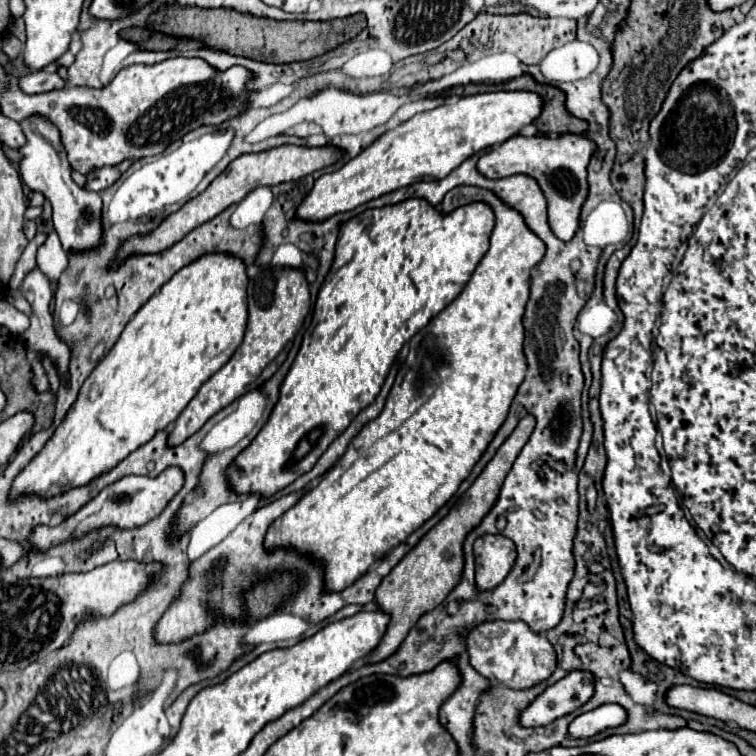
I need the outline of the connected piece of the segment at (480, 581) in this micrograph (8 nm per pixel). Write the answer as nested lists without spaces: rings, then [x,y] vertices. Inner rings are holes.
[[[487,534],[475,540],[475,580],[479,590],[495,588],[515,564],[515,544],[503,534]]]

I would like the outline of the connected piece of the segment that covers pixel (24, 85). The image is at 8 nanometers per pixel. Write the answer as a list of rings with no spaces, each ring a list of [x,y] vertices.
[[[31,72],[27,76],[19,78],[19,88],[25,94],[41,94],[41,92],[51,92],[51,90],[59,90],[63,88],[65,82],[61,80],[61,76],[57,72]]]

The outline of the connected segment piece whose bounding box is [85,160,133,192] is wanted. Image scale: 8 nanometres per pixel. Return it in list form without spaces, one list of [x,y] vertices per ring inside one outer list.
[[[125,160],[117,166],[103,166],[103,168],[93,168],[87,174],[87,182],[85,182],[85,190],[93,190],[93,192],[101,192],[105,188],[109,188],[113,182],[119,180],[119,176],[131,166],[133,160]]]

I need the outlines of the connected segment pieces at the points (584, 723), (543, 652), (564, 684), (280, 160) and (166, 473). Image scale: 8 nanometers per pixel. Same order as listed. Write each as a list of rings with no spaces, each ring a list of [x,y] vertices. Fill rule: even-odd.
[[[603,704],[591,712],[577,716],[569,724],[569,736],[571,738],[591,738],[607,728],[621,726],[625,720],[627,720],[627,712],[623,712],[619,704]]]
[[[491,620],[475,624],[467,636],[465,646],[471,666],[489,682],[502,684],[513,690],[531,688],[541,680],[547,680],[557,668],[557,656],[553,644],[539,632],[533,632],[521,620]]]
[[[569,672],[559,682],[547,686],[519,716],[525,728],[547,726],[553,720],[577,710],[593,696],[593,676],[589,672]]]
[[[285,144],[285,146],[271,148],[271,150],[257,152],[257,154],[243,154],[237,160],[233,160],[227,166],[227,170],[221,176],[217,176],[203,194],[189,200],[181,210],[167,216],[153,232],[135,234],[135,236],[127,238],[115,256],[115,264],[123,264],[127,260],[127,256],[133,256],[133,254],[159,254],[159,252],[171,248],[173,244],[177,244],[183,236],[187,236],[187,232],[195,230],[197,226],[201,226],[201,224],[209,222],[211,218],[215,218],[217,214],[221,214],[231,204],[241,202],[251,190],[255,190],[259,186],[275,186],[281,182],[299,180],[315,170],[321,170],[321,168],[337,162],[341,156],[343,156],[341,150],[337,150],[333,146],[307,148],[307,146],[293,146],[293,144]]]
[[[173,466],[163,470],[157,478],[125,476],[119,482],[107,486],[97,498],[87,502],[77,514],[73,514],[71,518],[67,518],[59,526],[37,526],[29,540],[31,540],[33,548],[43,552],[53,544],[61,544],[69,538],[81,538],[89,530],[95,530],[95,528],[101,528],[101,526],[109,526],[109,524],[119,526],[119,528],[143,526],[149,520],[153,520],[155,516],[161,514],[161,510],[169,504],[169,500],[179,492],[181,486],[183,486],[183,472],[179,468],[173,468]]]

